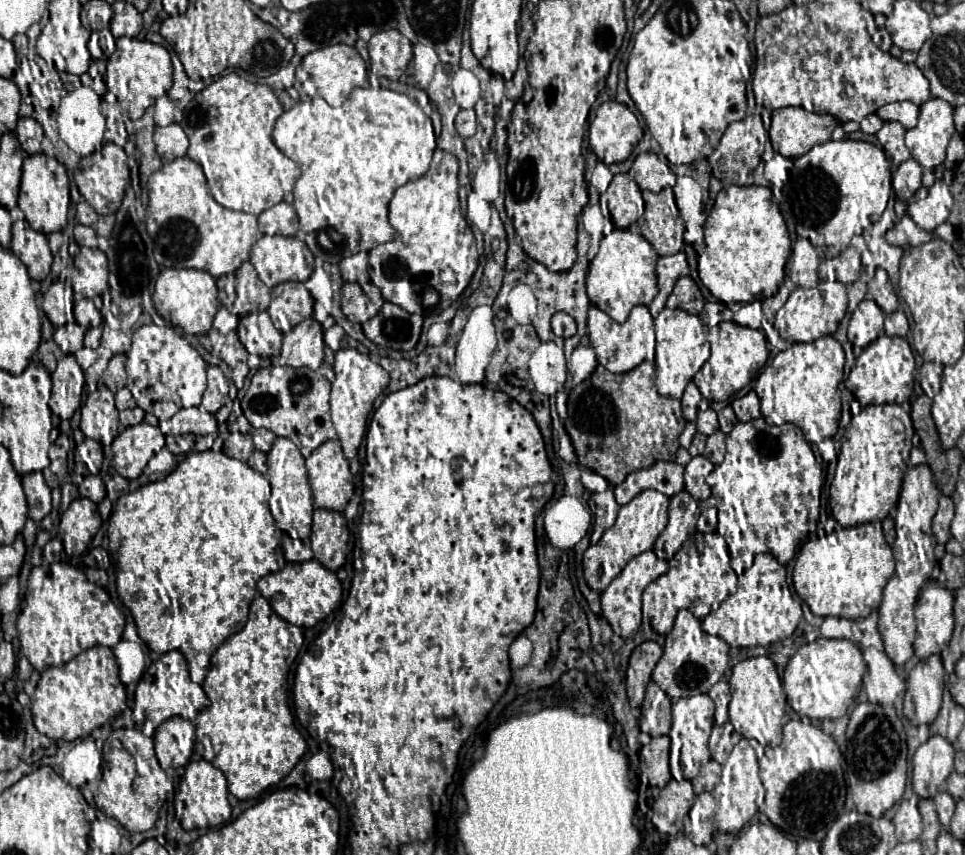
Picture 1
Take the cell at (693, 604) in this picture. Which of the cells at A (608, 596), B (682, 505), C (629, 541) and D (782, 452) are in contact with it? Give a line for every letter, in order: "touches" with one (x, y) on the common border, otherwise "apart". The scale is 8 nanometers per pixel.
A: touches (648, 584)
B: touches (681, 545)
C: apart
D: touches (729, 554)

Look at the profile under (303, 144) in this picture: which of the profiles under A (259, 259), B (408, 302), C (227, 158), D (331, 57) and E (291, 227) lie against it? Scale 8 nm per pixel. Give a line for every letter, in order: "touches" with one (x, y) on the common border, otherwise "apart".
A: touches (308, 248)
B: touches (393, 195)
C: touches (285, 155)
D: touches (325, 99)
E: touches (297, 218)

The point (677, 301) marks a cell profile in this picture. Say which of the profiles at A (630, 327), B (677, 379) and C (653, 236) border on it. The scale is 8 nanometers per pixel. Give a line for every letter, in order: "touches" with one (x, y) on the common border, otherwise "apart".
A: apart
B: touches (682, 309)
C: apart

